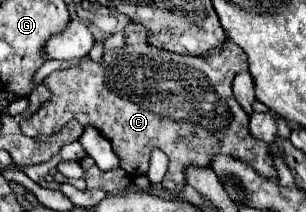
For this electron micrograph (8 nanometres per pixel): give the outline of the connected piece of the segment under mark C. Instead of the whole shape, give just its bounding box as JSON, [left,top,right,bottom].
[20,23,278,193]

